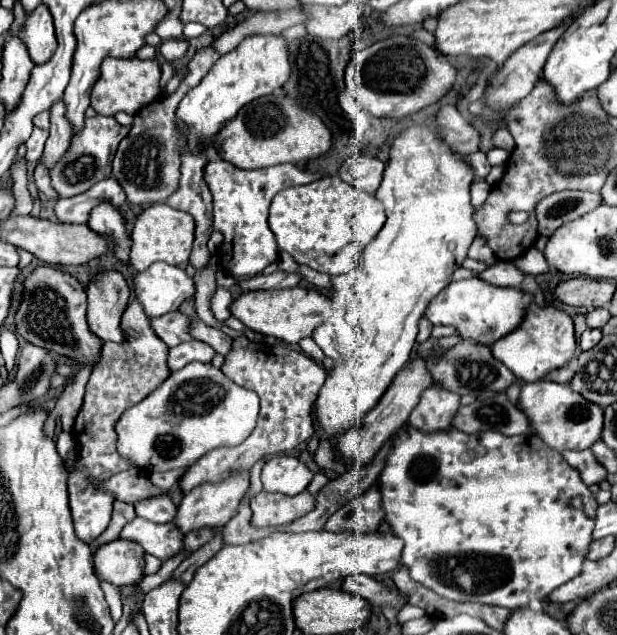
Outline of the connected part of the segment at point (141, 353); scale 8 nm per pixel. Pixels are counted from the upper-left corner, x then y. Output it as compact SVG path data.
M136 298L124 310L120 328L124 332L122 342L102 344L102 358L90 374L90 380L86 384L84 404L72 426L72 436L78 446L76 448L78 456L76 456L74 470L70 472L68 478L68 496L70 496L70 512L72 512L76 536L86 544L90 544L108 528L112 506L116 502L112 492L96 486L96 480L104 482L118 472L138 468L132 460L118 454L116 450L118 436L114 426L124 414L124 410L140 404L150 392L154 392L156 386L160 386L170 376L170 368L166 364L168 346L156 336L148 316L144 316L144 310L140 308L140 302Z

